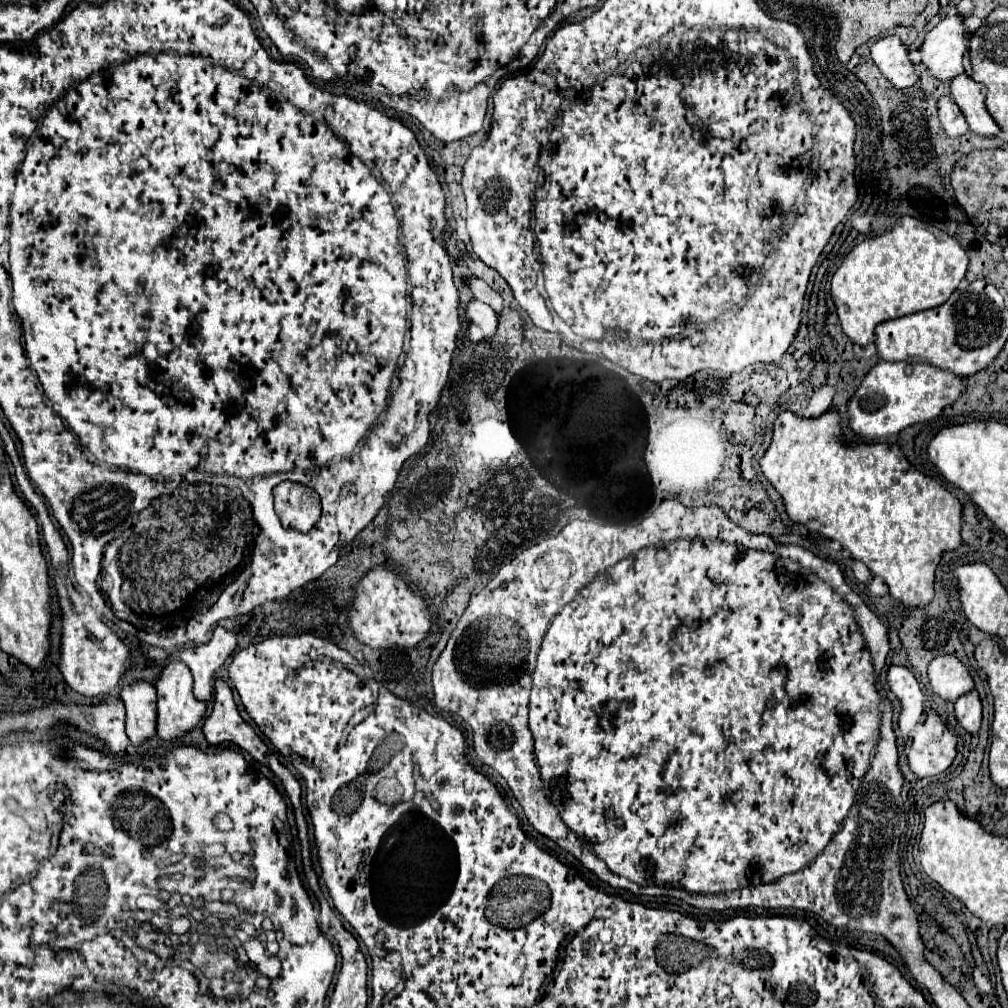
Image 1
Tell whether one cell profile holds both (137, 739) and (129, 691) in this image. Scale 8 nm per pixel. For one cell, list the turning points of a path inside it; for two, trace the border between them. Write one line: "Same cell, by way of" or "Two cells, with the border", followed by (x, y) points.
Same cell, by way of (136, 738)

